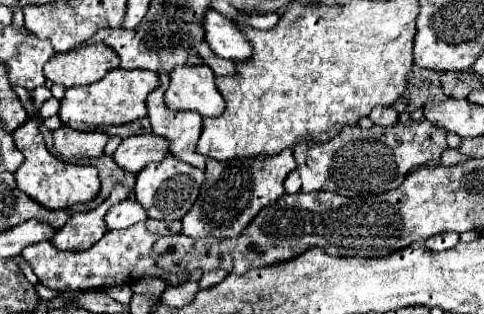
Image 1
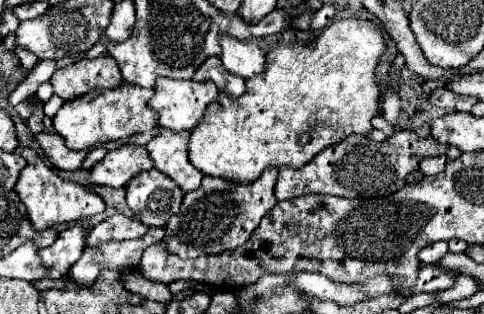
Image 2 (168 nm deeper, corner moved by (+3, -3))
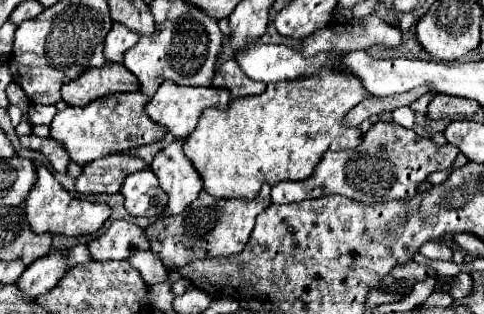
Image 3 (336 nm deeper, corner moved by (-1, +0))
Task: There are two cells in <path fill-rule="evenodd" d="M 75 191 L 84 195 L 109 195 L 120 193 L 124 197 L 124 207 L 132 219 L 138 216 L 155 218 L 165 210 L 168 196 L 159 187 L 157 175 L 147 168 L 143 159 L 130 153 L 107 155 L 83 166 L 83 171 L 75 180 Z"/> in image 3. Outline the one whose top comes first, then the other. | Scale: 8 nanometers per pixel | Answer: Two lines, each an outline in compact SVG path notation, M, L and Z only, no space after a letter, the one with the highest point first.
M130 153L107 155L84 165L74 188L77 193L87 196L120 193L121 184L127 175L144 168L145 162L139 156Z
M144 168L141 171L136 171L127 175L125 181L121 184L120 195L124 197L124 207L132 219L138 216L155 218L165 210L168 196L159 187L157 175L151 171L151 168Z

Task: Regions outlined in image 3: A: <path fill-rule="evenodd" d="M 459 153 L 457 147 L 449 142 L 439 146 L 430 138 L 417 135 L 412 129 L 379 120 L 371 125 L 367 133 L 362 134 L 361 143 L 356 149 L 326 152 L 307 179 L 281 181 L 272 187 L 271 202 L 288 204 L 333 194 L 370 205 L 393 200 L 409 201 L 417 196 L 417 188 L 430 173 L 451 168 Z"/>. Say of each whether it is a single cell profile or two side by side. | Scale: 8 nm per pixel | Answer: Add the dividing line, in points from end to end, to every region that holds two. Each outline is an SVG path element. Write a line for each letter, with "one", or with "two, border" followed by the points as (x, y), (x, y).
A: one

